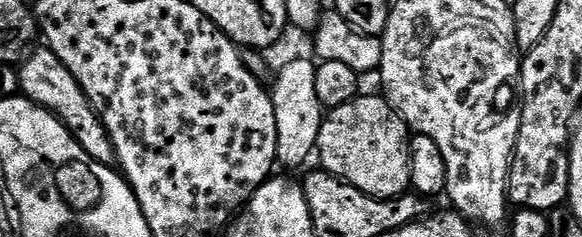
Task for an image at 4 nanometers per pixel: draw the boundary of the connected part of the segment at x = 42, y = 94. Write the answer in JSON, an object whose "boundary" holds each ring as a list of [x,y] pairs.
{"boundary":[[[46,46],[34,48],[30,49],[31,53],[26,53],[25,59],[18,65],[19,87],[22,95],[52,112],[67,127],[71,137],[81,146],[81,150],[89,154],[89,158],[108,166],[114,165],[116,158],[113,142],[101,118],[96,114],[95,107],[91,105],[85,92],[81,90],[77,78],[69,74],[69,66],[65,66],[65,62],[61,62],[61,58],[57,58],[57,54],[53,54],[51,48]]]}

